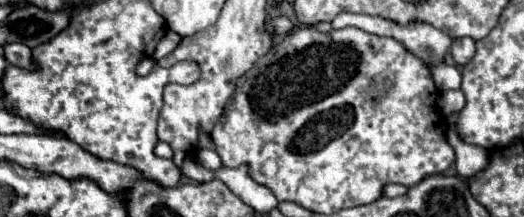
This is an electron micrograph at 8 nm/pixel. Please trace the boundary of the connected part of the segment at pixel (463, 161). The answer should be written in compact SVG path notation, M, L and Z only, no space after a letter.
M448 124L448 134L446 134L448 144L454 148L456 152L456 170L460 176L470 178L470 174L476 174L478 170L482 170L482 166L486 166L486 150L478 148L478 146L468 146L462 136L458 134L456 124Z

